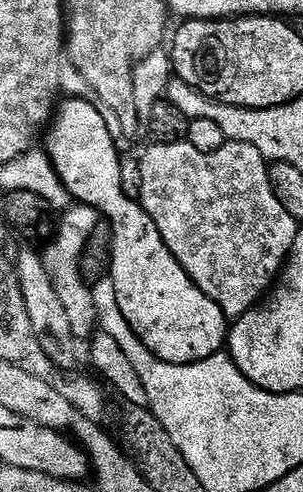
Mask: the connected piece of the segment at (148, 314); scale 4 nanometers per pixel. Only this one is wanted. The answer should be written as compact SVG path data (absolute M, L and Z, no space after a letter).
M67 98L58 105L57 111L54 113L53 119L49 124L49 131L46 133L47 145L45 151L51 158L51 164L55 167L55 173L61 178L61 182L67 188L67 192L71 196L72 201L80 204L88 204L89 207L95 209L100 217L112 226L112 262L109 273L109 279L113 282L113 286L117 290L117 306L121 306L121 314L125 314L125 322L129 322L129 326L141 338L141 342L147 347L151 353L157 358L161 358L170 364L196 364L210 356L218 356L224 351L225 345L229 340L229 321L227 316L221 310L221 306L217 306L217 302L209 299L201 289L194 284L189 278L189 274L185 274L185 270L177 262L177 258L173 258L173 254L169 250L169 246L165 246L165 242L161 238L161 230L157 230L157 226L153 222L153 218L149 218L149 214L143 208L142 204L137 200L130 200L125 194L125 190L121 190L121 162L119 161L121 149L118 148L116 137L111 135L109 126L105 122L103 113L98 103L92 102L87 98Z

